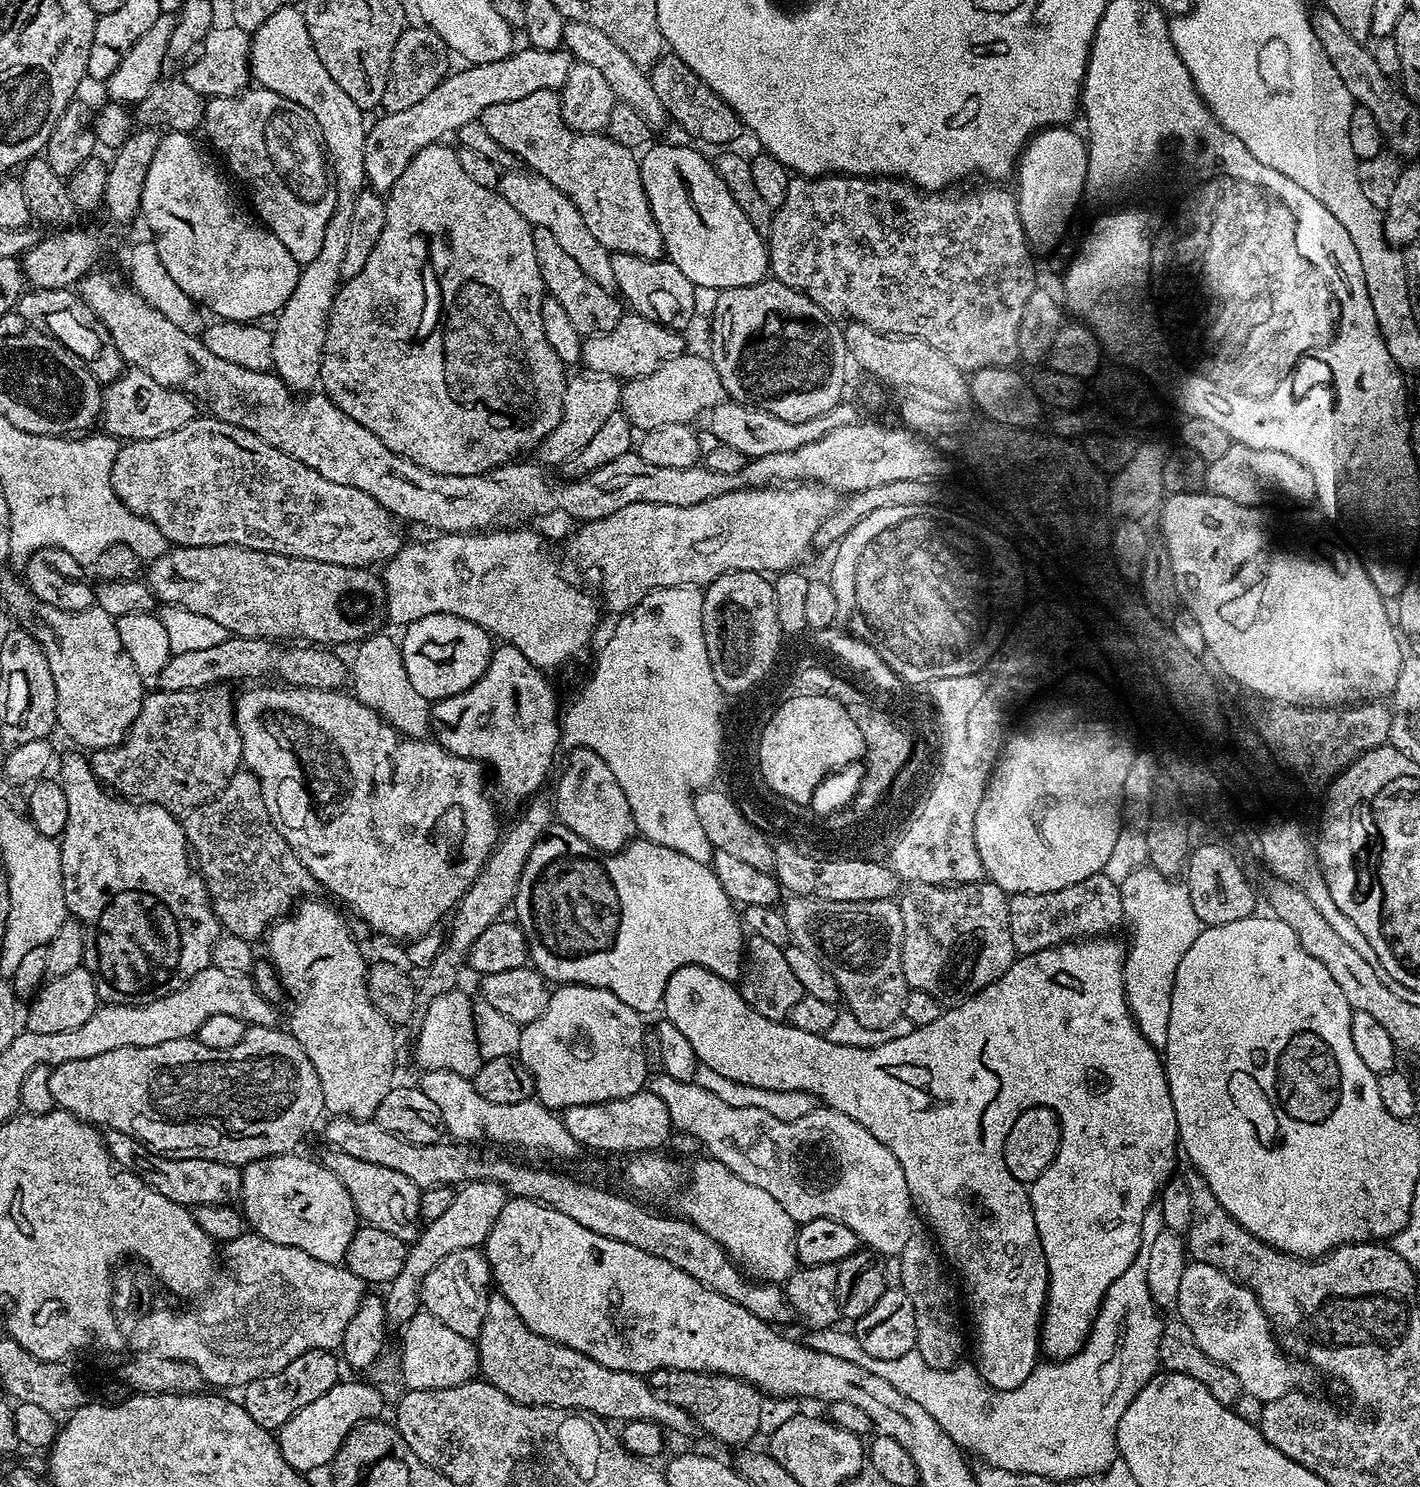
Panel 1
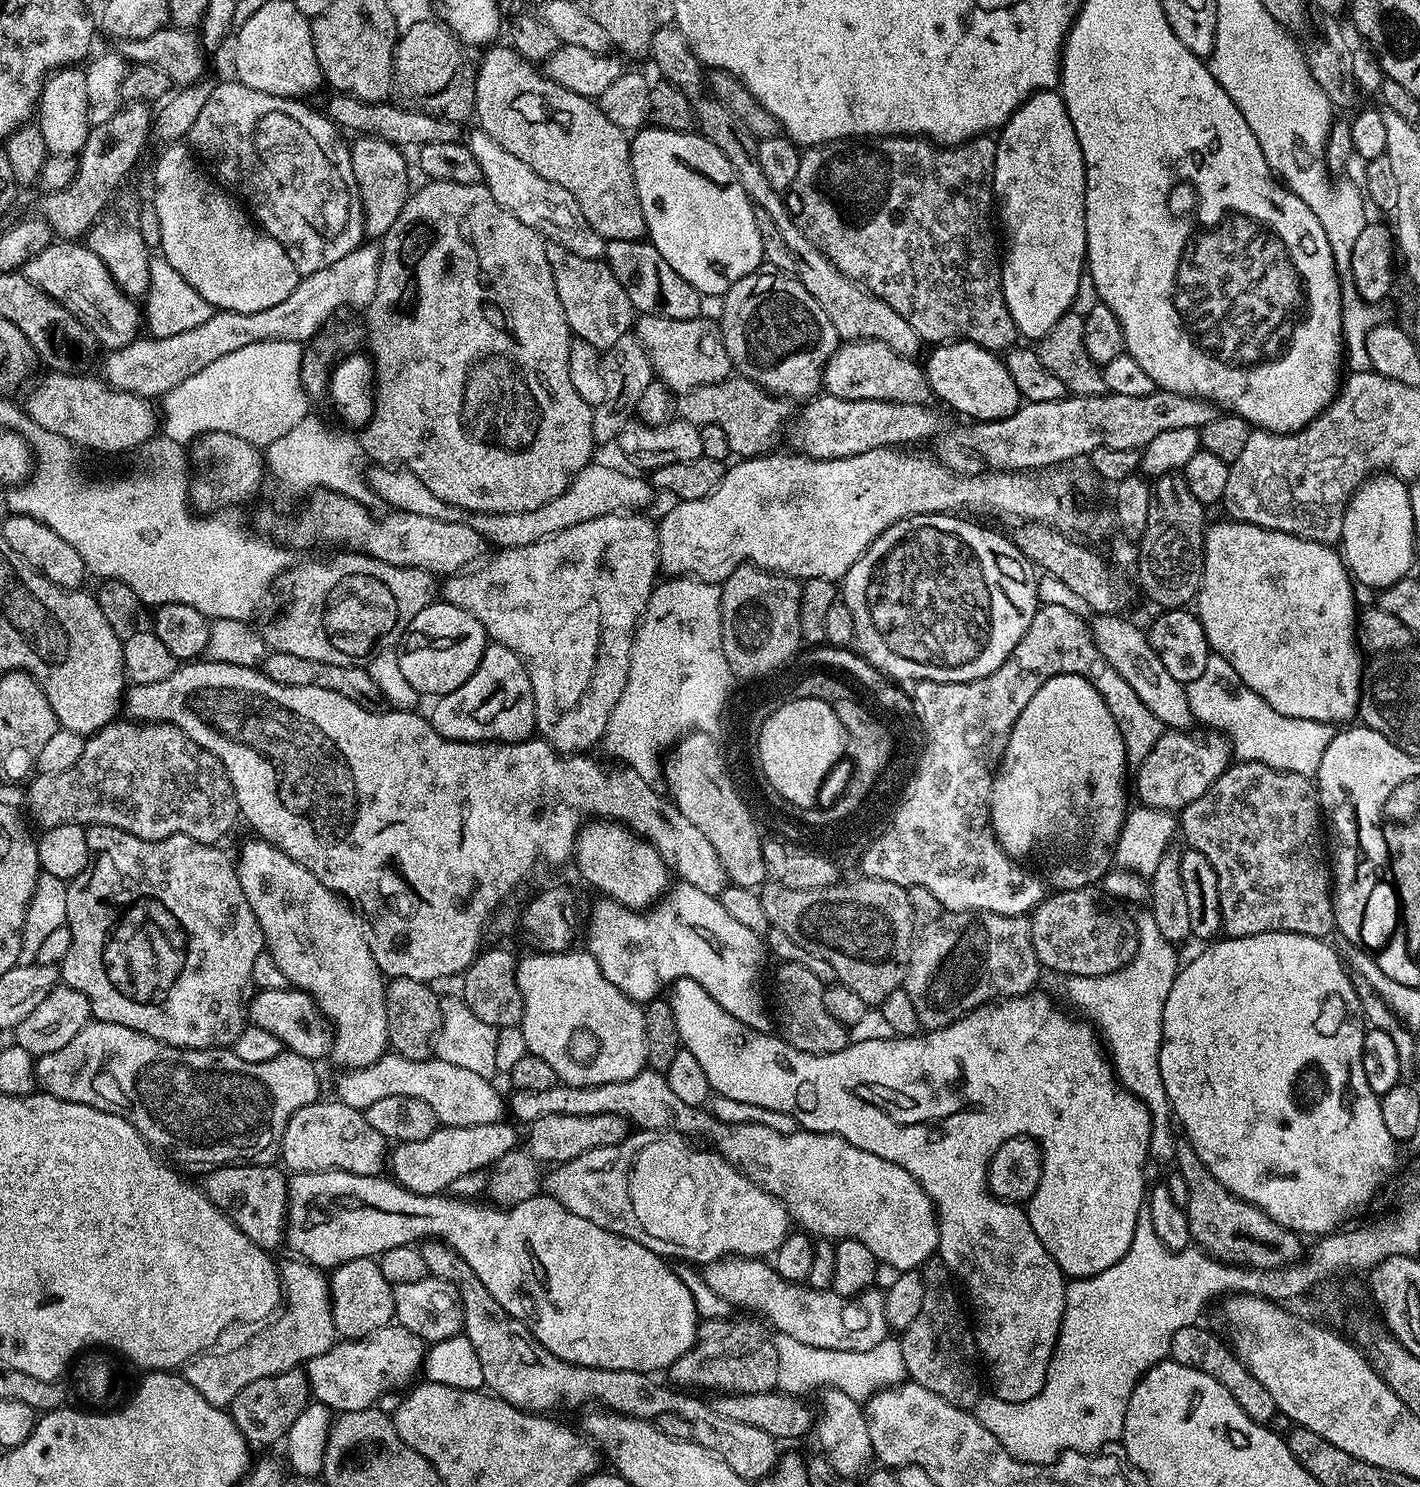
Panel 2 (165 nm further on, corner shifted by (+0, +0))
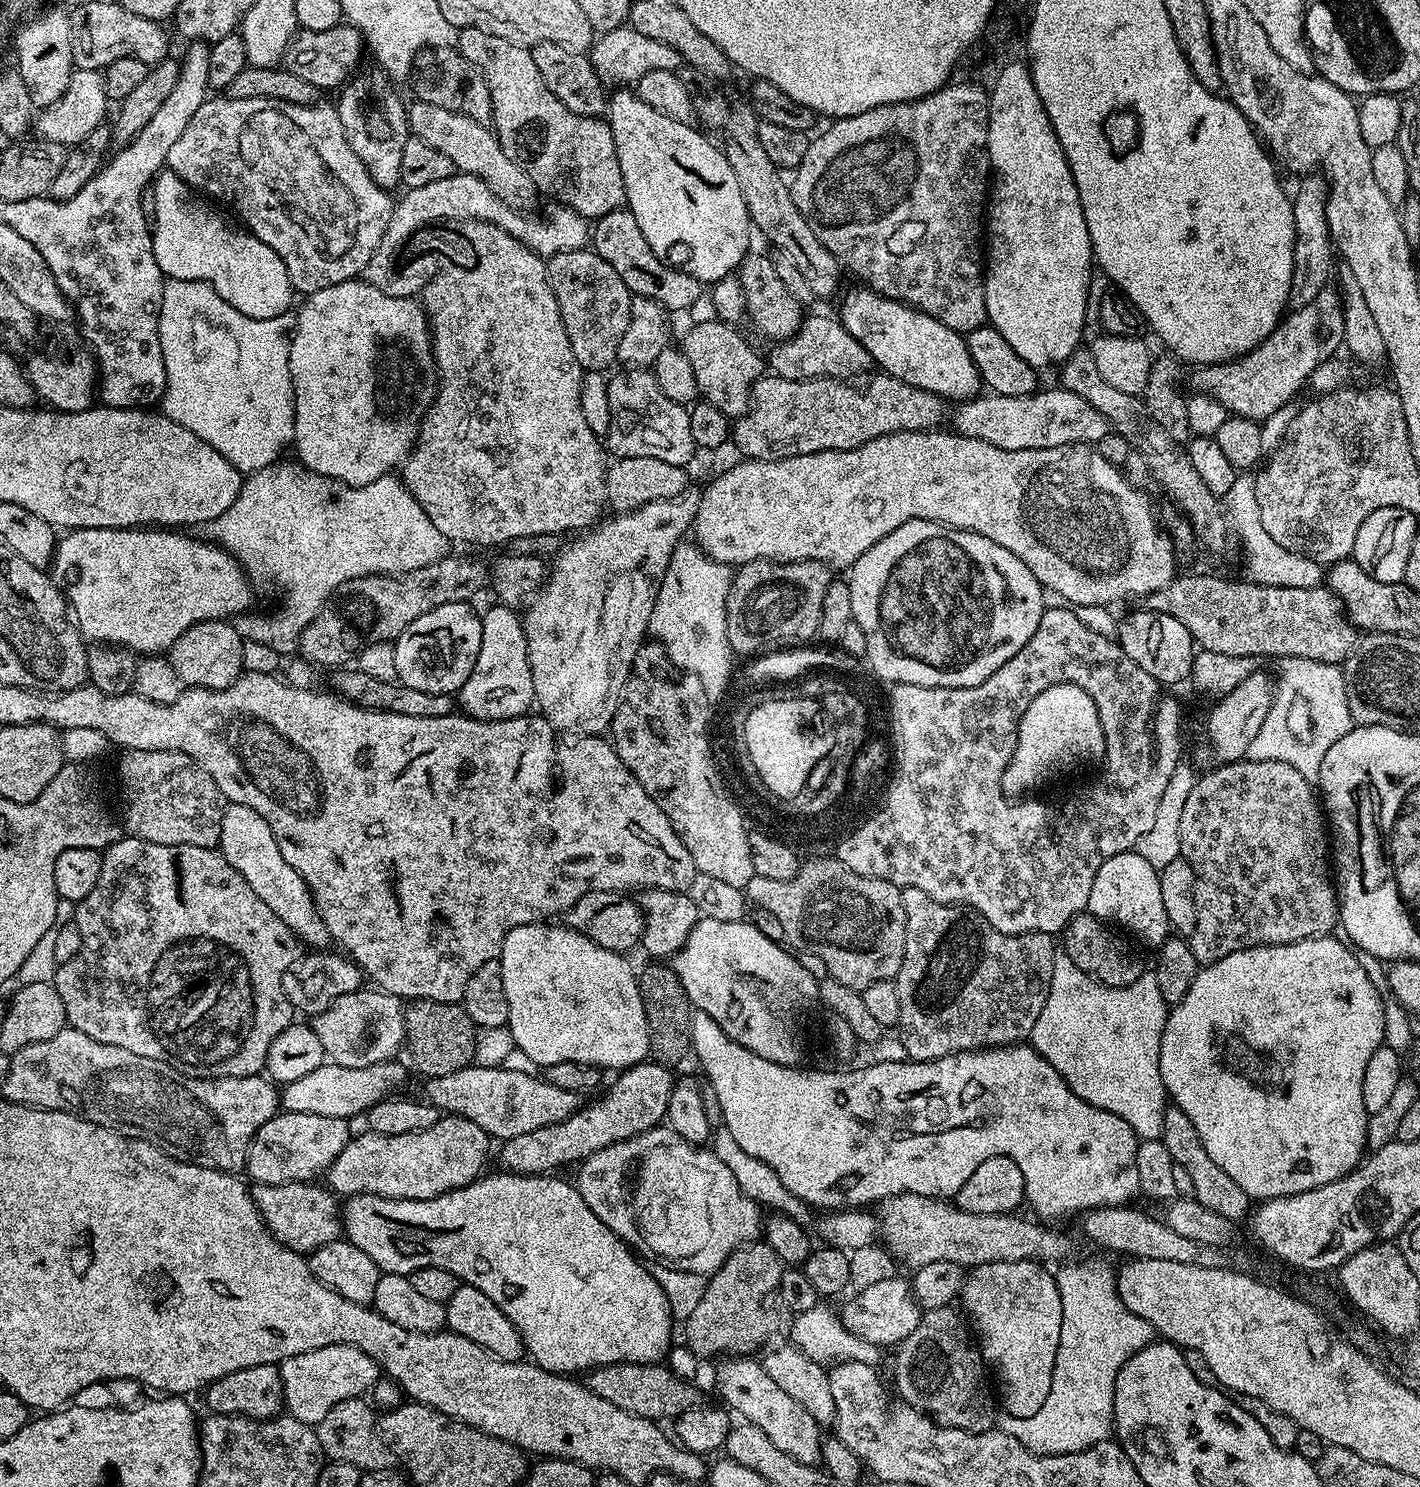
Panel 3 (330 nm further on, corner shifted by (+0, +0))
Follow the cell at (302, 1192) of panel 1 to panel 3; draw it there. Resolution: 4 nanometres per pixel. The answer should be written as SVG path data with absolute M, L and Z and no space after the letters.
M494 1171L493 1176L487 1174L467 1184L464 1188L456 1188L453 1192L442 1194L438 1198L429 1200L387 1200L381 1196L362 1194L361 1196L350 1196L342 1204L342 1232L346 1239L362 1254L370 1254L370 1258L379 1266L381 1273L393 1272L399 1276L409 1276L414 1270L422 1270L426 1266L438 1266L442 1270L450 1270L463 1283L474 1286L514 1322L518 1334L522 1334L527 1355L539 1368L557 1374L581 1374L607 1364L614 1363L640 1363L655 1364L663 1361L670 1351L672 1340L672 1317L671 1306L669 1306L666 1294L662 1287L652 1276L652 1269L637 1253L633 1252L627 1244L621 1240L590 1206L582 1198L575 1183L559 1180L556 1174L543 1174L534 1176L518 1176L514 1173Z

